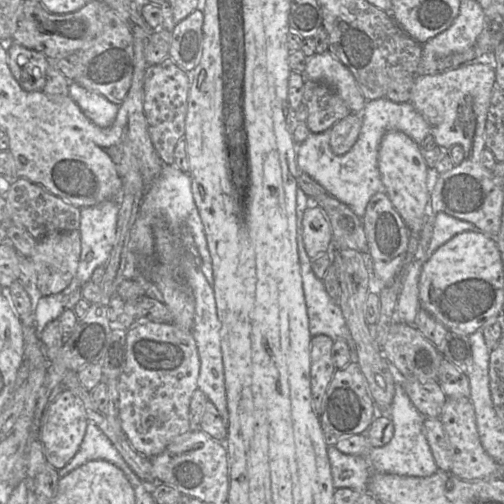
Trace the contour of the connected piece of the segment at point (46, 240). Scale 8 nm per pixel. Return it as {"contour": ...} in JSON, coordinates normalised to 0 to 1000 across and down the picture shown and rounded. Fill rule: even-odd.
{"contour":[[[157,454],[101,462],[73,476],[60,510],[73,540],[73,569],[85,587],[113,583],[147,552],[161,504]]]}

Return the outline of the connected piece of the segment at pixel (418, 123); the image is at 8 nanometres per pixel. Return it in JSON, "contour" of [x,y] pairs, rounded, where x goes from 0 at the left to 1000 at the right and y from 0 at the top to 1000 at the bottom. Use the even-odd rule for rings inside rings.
{"contour":[[[760,192],[728,200],[716,226],[720,242],[714,266],[687,306],[671,310],[657,298],[655,256],[635,264],[615,262],[607,278],[589,288],[587,323],[595,339],[641,369],[649,383],[690,407],[710,431],[720,433],[734,393],[762,379],[750,333],[750,302],[762,268],[774,260],[796,260],[833,288],[853,260],[839,230],[813,202],[786,204]]]}

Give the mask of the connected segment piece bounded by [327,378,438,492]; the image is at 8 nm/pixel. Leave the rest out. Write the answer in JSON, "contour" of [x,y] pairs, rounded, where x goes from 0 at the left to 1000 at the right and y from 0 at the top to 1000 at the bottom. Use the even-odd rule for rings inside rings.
{"contour":[[[796,750],[786,756],[784,784],[772,812],[768,815],[750,815],[750,823],[770,823],[780,837],[782,863],[774,877],[758,887],[736,889],[724,903],[683,901],[663,883],[651,885],[649,899],[665,970],[696,968],[730,976],[730,956],[742,938],[851,946],[869,935],[843,863],[843,849],[839,843],[843,827],[815,798],[794,752]]]}

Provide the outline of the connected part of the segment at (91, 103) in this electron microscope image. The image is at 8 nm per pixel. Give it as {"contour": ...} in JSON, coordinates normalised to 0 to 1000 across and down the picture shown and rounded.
{"contour":[[[139,161],[137,190],[190,250],[214,254],[228,240],[236,210],[202,188],[173,179],[149,161]]]}

